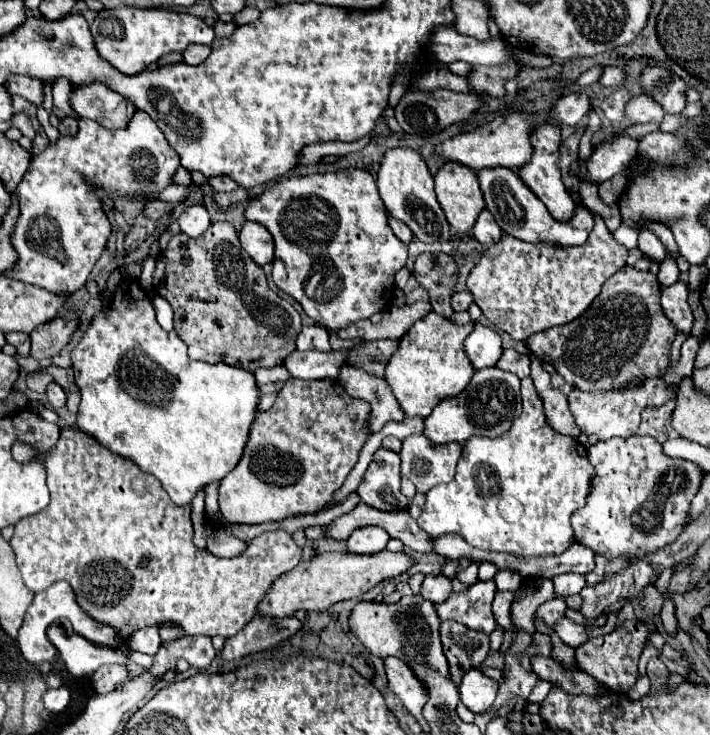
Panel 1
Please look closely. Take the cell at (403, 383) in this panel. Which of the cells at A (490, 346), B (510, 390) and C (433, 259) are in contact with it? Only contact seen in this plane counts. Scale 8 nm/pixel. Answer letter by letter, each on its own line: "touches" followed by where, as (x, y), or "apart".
A: touches (463, 348)
B: touches (451, 396)
C: touches (441, 314)

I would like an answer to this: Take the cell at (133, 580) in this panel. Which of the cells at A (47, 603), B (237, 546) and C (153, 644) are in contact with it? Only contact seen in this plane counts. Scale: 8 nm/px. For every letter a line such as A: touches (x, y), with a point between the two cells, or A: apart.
A: touches (82, 608)
B: touches (225, 557)
C: touches (139, 630)

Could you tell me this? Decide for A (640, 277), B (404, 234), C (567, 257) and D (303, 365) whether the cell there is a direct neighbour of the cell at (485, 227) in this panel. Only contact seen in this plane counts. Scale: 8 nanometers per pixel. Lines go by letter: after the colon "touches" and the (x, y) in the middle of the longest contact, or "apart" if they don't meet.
A: apart
B: apart
C: touches (495, 242)
D: apart

